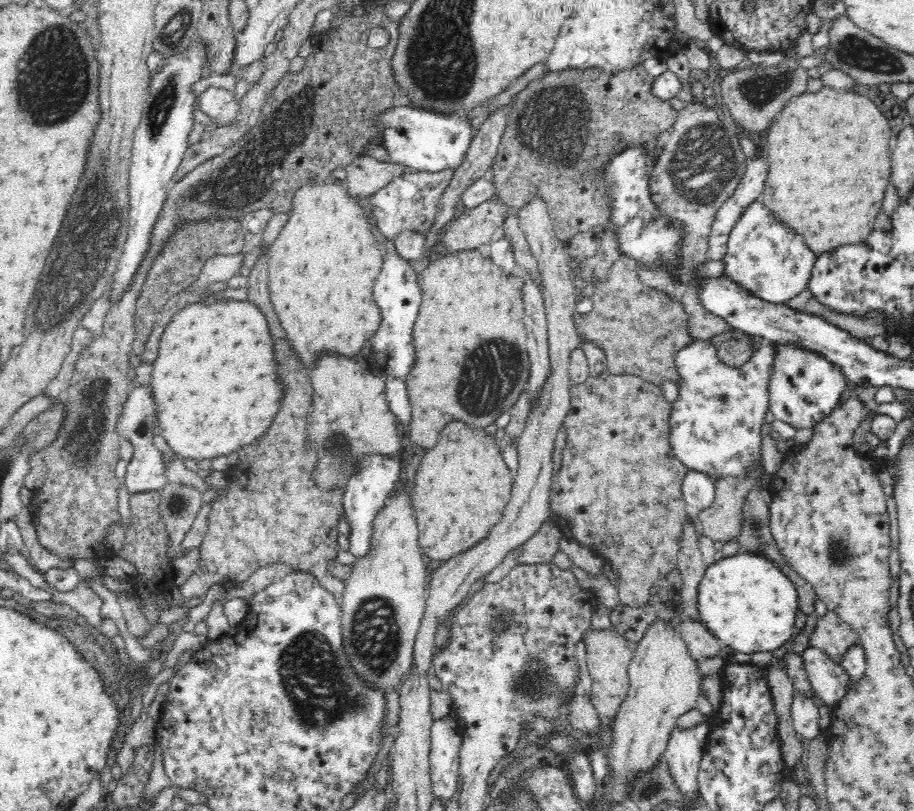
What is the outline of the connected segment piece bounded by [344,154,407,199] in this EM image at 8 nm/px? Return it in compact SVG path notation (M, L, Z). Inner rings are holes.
M361 154L345 167L344 187L352 198L367 197L379 188L386 186L393 176L399 175L407 168L401 164L384 162L371 155Z

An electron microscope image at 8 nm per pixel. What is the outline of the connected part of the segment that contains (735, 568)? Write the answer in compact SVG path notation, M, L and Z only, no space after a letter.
M742 550L707 567L698 588L698 609L702 623L734 651L773 651L794 634L799 592L775 560L763 553Z

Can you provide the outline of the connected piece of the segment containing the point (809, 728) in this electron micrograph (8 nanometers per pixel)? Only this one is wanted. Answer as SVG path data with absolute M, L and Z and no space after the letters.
M794 692L791 711L796 732L806 740L816 738L820 730L820 716L812 699L801 692Z

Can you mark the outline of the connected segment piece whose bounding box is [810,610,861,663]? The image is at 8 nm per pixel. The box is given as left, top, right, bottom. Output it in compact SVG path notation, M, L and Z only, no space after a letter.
M828 610L816 622L810 644L822 649L835 663L839 663L851 647L861 644L861 640L852 625L842 620L836 612Z

